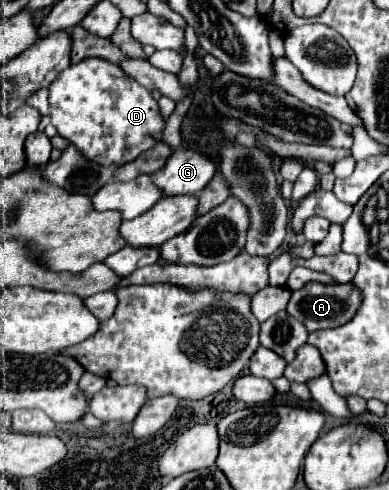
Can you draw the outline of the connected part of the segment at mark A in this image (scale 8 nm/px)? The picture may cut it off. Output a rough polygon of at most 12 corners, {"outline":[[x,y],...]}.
{"outline":[[306,283],[286,311],[312,333],[348,323],[360,291]]}

